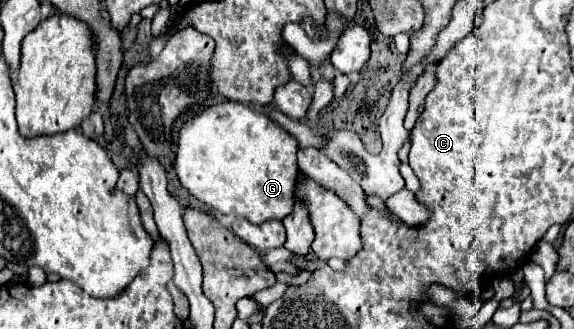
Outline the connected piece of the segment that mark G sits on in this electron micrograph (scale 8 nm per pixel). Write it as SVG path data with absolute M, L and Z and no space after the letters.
M226 101L204 109L180 127L174 169L190 195L214 211L236 215L238 219L230 227L232 233L258 253L266 253L286 241L282 219L294 209L296 151L298 141L268 115L248 105Z

